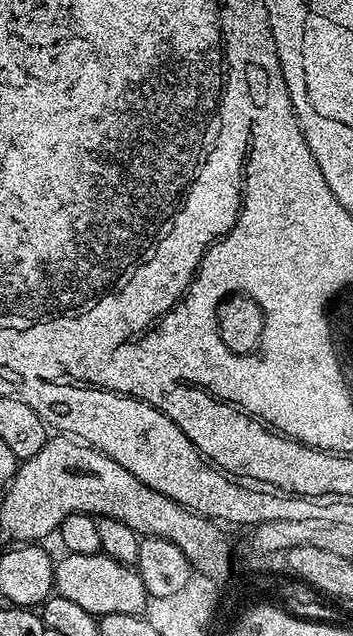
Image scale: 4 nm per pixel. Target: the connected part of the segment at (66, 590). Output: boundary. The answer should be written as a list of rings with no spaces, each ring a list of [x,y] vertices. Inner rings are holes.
[[[102,551],[95,554],[66,552],[63,557],[53,567],[53,588],[56,596],[71,599],[71,603],[79,603],[83,611],[92,613],[98,619],[109,613],[141,615],[146,612],[144,609],[147,594],[143,579],[137,574],[136,568],[116,561]]]

